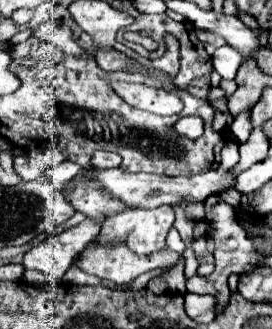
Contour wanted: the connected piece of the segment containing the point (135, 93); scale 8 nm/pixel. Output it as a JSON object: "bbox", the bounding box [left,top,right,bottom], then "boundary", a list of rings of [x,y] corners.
{"bbox":[111,82,183,115],"boundary":[[[114,82],[111,87],[126,103],[157,115],[177,115],[183,107],[176,93],[165,89],[129,82]]]}

